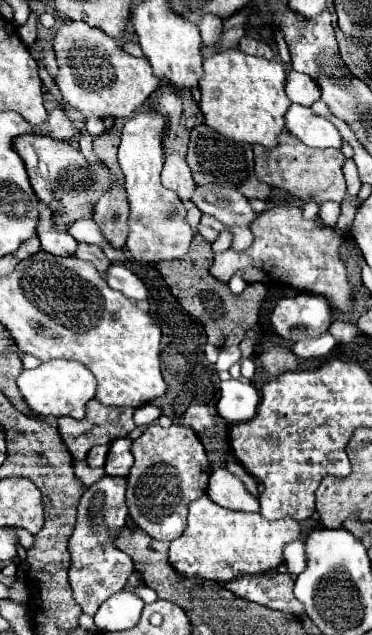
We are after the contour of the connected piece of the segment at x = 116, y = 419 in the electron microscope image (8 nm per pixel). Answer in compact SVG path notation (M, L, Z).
M89 400L87 402L87 416L83 420L75 418L59 418L57 422L59 434L69 448L71 456L75 460L85 460L87 452L97 446L97 444L111 444L113 438L125 438L133 428L133 408L117 408L117 406L103 406L99 400Z

